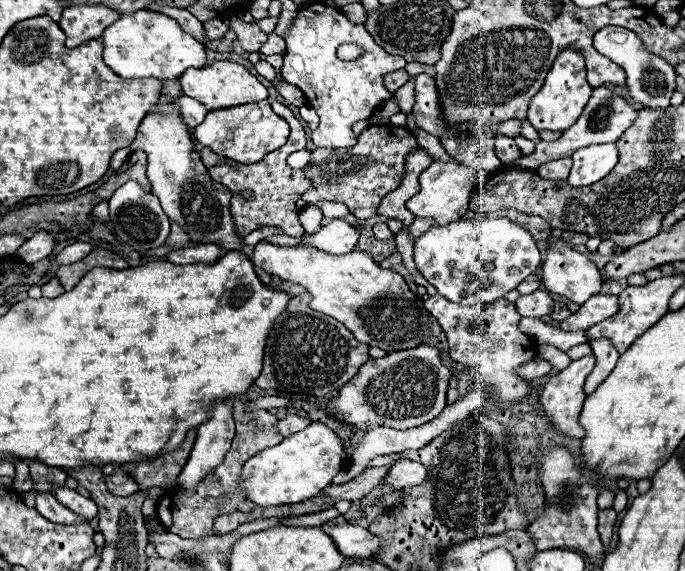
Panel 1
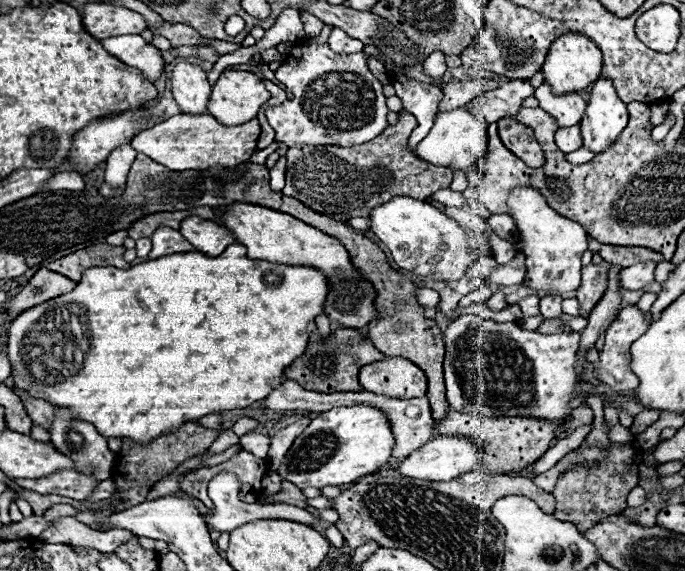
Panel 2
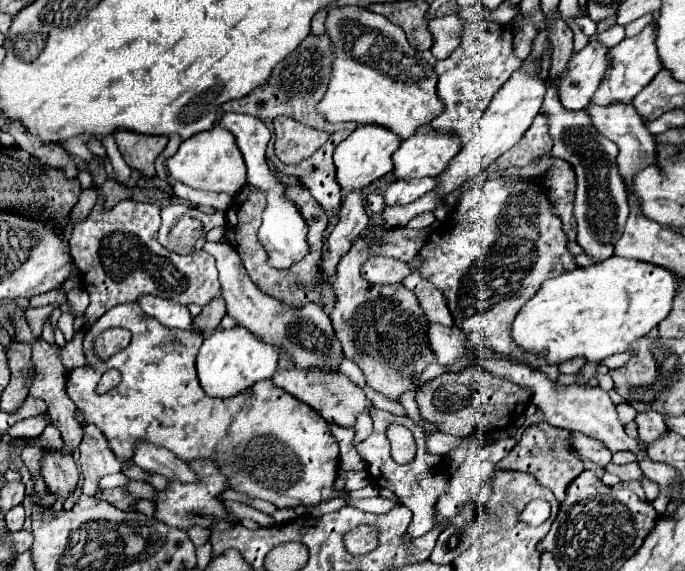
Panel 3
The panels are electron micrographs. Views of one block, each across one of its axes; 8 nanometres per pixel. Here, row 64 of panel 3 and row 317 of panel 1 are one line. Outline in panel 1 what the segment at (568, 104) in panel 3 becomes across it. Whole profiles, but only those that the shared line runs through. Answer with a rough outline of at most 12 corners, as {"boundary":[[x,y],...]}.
{"boundary":[[592,296],[576,314],[558,322],[564,332],[588,330],[614,316],[618,298]]}

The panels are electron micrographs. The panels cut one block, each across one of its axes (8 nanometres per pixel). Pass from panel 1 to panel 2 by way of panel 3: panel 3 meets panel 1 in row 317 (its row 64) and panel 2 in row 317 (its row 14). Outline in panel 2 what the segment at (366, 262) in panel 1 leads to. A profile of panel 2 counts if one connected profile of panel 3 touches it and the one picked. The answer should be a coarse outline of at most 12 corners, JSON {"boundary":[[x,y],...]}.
{"boundary":[[236,202],[222,214],[254,260],[312,266],[324,314],[378,320],[376,288],[342,242],[290,214]]}

